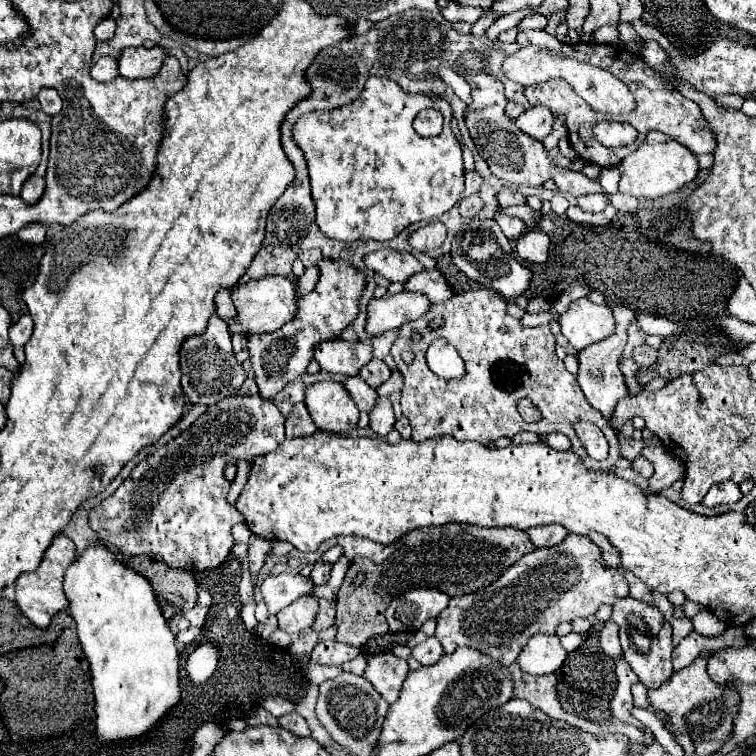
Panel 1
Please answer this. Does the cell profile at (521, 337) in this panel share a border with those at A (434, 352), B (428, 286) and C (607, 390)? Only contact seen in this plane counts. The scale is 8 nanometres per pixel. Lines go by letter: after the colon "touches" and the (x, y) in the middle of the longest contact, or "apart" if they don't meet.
A: touches (454, 349)
B: touches (444, 301)
C: touches (588, 401)

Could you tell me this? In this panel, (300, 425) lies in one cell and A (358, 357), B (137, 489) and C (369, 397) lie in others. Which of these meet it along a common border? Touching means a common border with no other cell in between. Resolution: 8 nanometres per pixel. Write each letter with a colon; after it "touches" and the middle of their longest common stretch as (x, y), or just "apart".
A: apart
B: touches (285, 427)
C: apart

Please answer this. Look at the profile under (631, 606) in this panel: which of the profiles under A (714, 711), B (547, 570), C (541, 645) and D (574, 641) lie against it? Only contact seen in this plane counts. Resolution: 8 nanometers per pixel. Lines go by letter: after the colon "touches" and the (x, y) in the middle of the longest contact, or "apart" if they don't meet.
A: touches (661, 683)
B: touches (619, 599)
C: apart
D: apart

